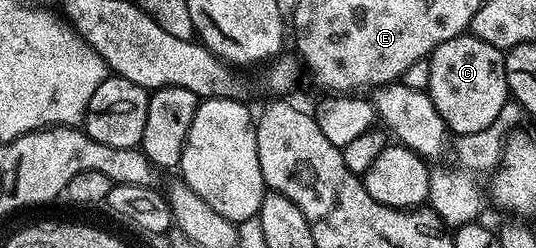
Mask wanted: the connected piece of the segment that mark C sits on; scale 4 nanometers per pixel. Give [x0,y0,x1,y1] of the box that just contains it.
[427,34,510,137]

